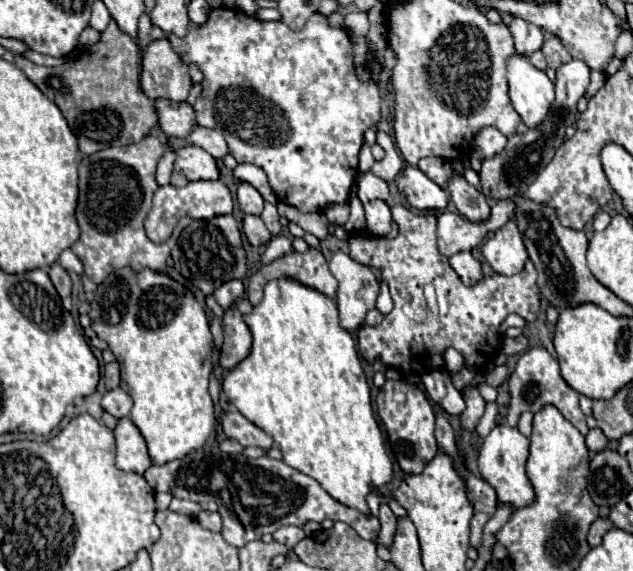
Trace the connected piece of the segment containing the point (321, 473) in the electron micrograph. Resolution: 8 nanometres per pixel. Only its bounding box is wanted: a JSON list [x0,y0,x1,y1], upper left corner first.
[223,276,393,514]

